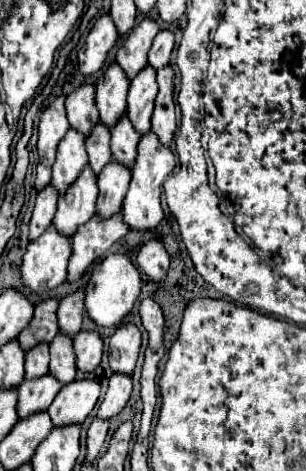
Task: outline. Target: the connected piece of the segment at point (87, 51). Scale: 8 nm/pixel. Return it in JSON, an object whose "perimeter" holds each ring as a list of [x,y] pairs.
{"perimeter":[[[110,15],[100,17],[90,29],[84,47],[78,51],[78,69],[84,77],[94,75],[106,65],[106,57],[110,49],[116,45],[118,33],[110,19]]]}

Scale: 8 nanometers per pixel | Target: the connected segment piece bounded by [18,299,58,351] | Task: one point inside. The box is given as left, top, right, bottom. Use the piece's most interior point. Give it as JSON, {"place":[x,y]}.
{"place":[43,327]}

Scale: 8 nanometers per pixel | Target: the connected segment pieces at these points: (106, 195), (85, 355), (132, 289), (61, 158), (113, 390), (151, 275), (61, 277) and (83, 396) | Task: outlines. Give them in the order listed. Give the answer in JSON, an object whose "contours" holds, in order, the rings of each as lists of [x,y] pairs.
{"contours":[[[[116,161],[108,163],[102,169],[102,175],[98,175],[98,207],[96,215],[100,219],[110,219],[112,215],[122,211],[122,201],[126,197],[130,183],[130,169],[118,165]]],[[[80,331],[78,337],[74,337],[74,351],[76,351],[76,367],[82,373],[94,373],[94,369],[100,365],[104,343],[98,333]]],[[[108,255],[102,263],[96,265],[88,285],[86,285],[86,313],[100,327],[118,327],[122,319],[132,311],[136,297],[140,295],[140,273],[126,255]]],[[[68,131],[66,139],[62,139],[56,155],[56,163],[52,167],[52,187],[64,195],[68,187],[80,177],[88,163],[88,155],[84,149],[84,139],[76,131]]],[[[114,373],[110,377],[106,397],[104,397],[104,401],[98,409],[98,417],[100,419],[112,419],[114,415],[118,415],[126,407],[128,399],[130,399],[130,393],[132,393],[132,379],[126,377],[126,375]]],[[[148,241],[148,243],[144,243],[140,247],[140,251],[136,255],[136,263],[138,263],[138,269],[150,281],[160,283],[168,273],[170,257],[168,257],[168,253],[164,251],[164,247],[158,241]]],[[[52,225],[42,237],[28,245],[28,251],[20,265],[22,283],[32,293],[56,289],[60,283],[66,281],[70,253],[72,253],[70,239],[62,239]]],[[[80,379],[62,387],[50,405],[50,419],[54,427],[80,425],[90,415],[98,401],[98,381],[96,379]]]]}

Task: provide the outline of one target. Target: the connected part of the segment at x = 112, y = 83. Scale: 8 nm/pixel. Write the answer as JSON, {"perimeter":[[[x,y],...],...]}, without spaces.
{"perimeter":[[[110,65],[96,83],[96,107],[100,111],[100,123],[112,129],[126,113],[126,95],[130,81],[120,67]]]}

